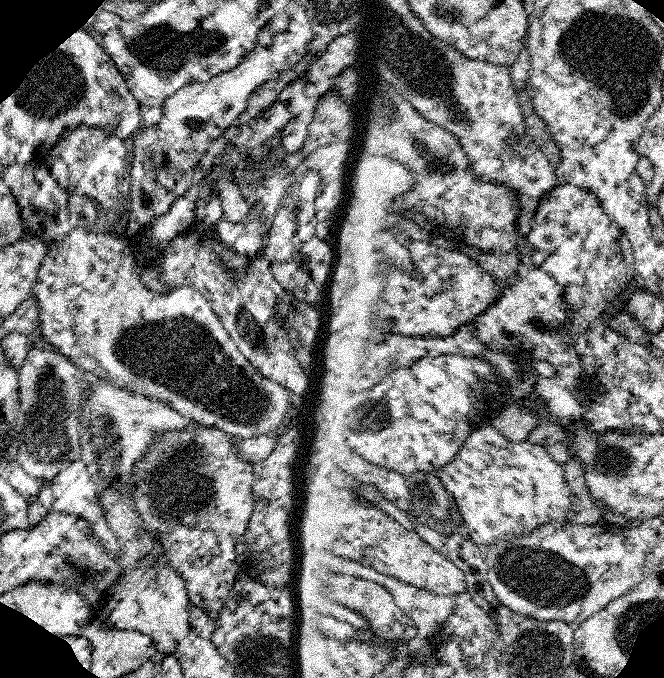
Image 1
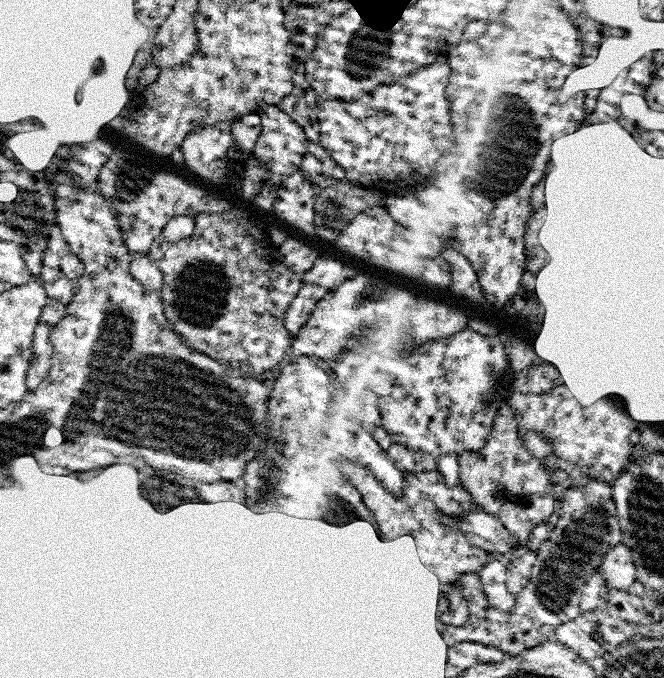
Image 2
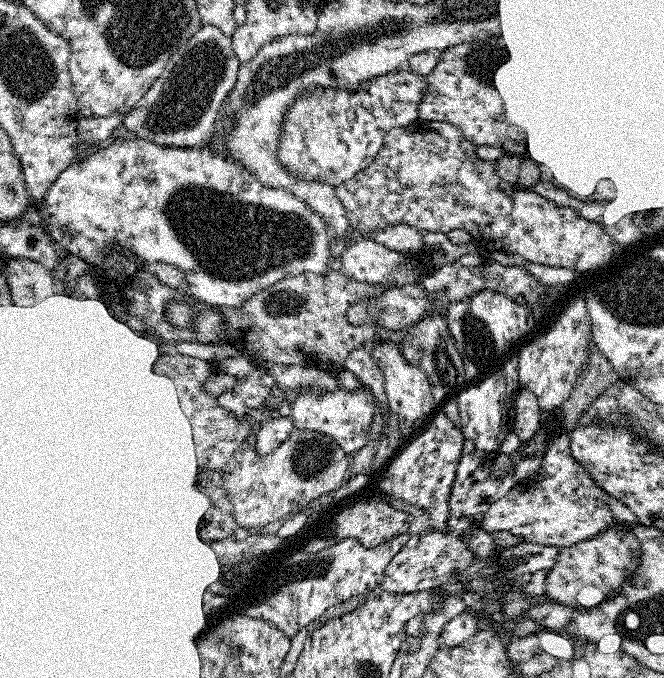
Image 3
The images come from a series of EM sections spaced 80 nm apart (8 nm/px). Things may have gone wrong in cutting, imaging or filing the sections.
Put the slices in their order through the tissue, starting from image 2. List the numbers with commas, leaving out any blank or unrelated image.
2, 1, 3

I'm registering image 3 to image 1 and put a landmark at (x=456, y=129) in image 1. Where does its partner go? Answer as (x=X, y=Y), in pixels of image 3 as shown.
(x=307, y=561)

